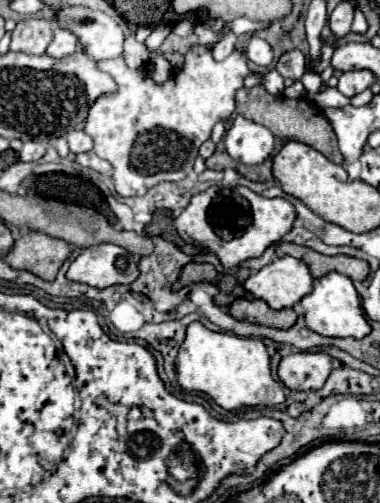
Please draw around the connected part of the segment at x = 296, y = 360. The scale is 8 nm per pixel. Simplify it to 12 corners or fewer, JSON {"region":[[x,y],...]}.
{"region":[[293,352],[279,362],[291,390],[319,390],[331,372],[323,352]]}

